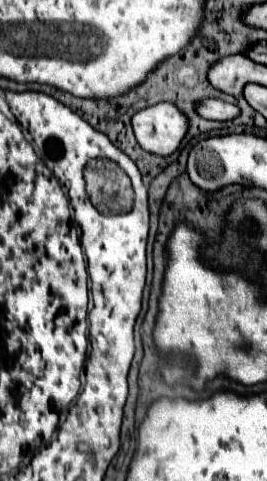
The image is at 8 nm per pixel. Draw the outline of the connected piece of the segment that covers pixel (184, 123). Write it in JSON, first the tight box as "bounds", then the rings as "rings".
{"bounds":[133,103,189,155],"rings":[[[157,103],[133,117],[137,143],[153,155],[173,155],[189,131],[187,115],[173,103]]]}

